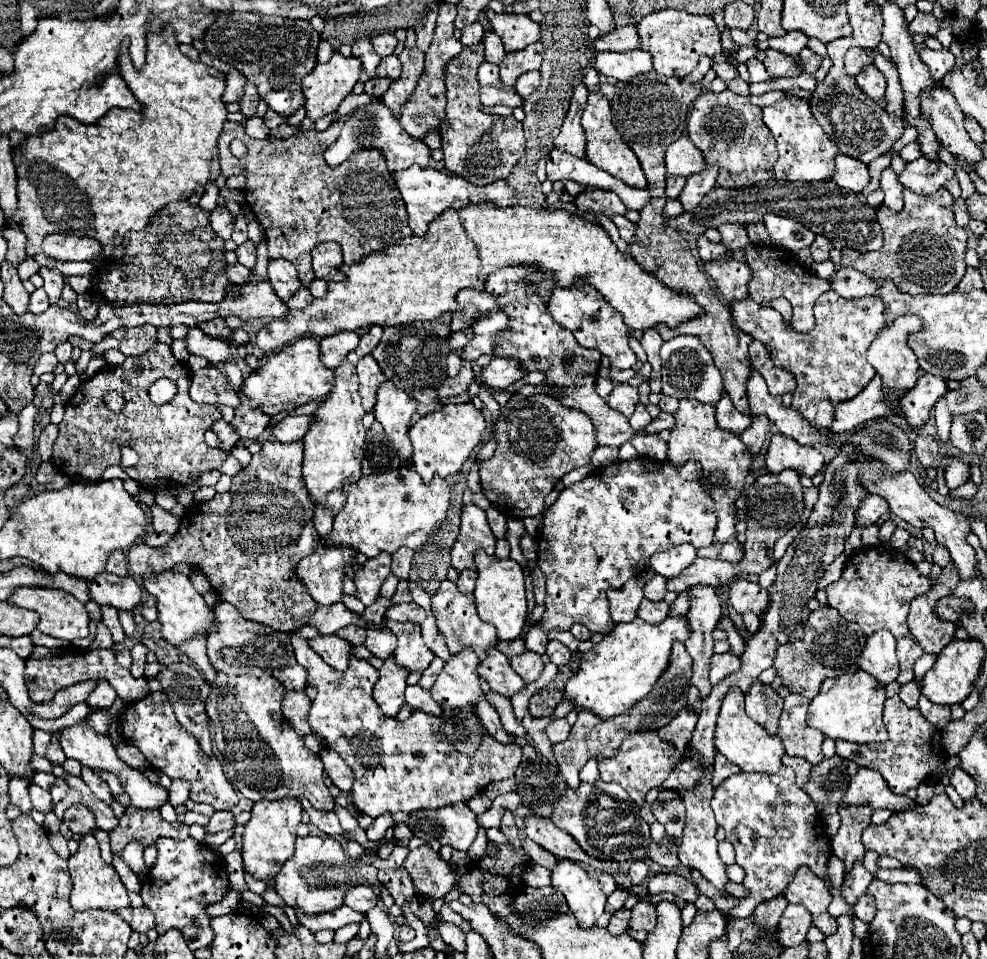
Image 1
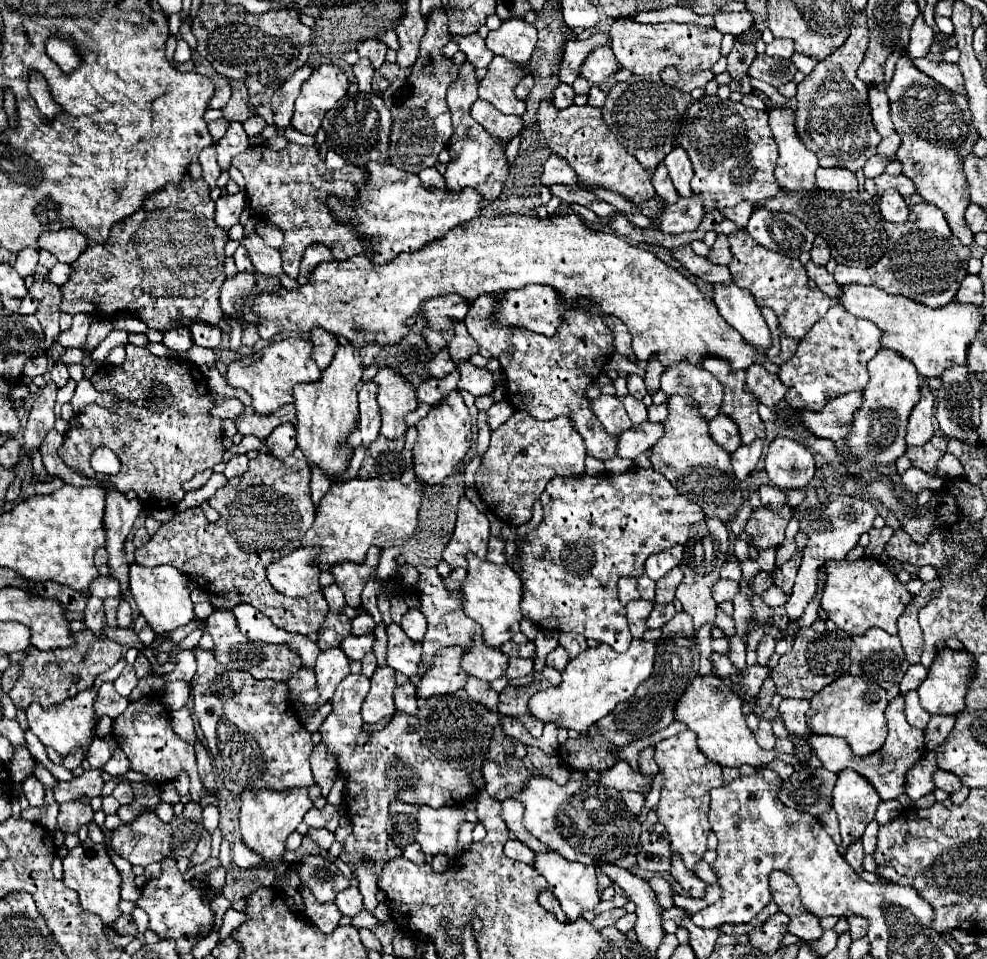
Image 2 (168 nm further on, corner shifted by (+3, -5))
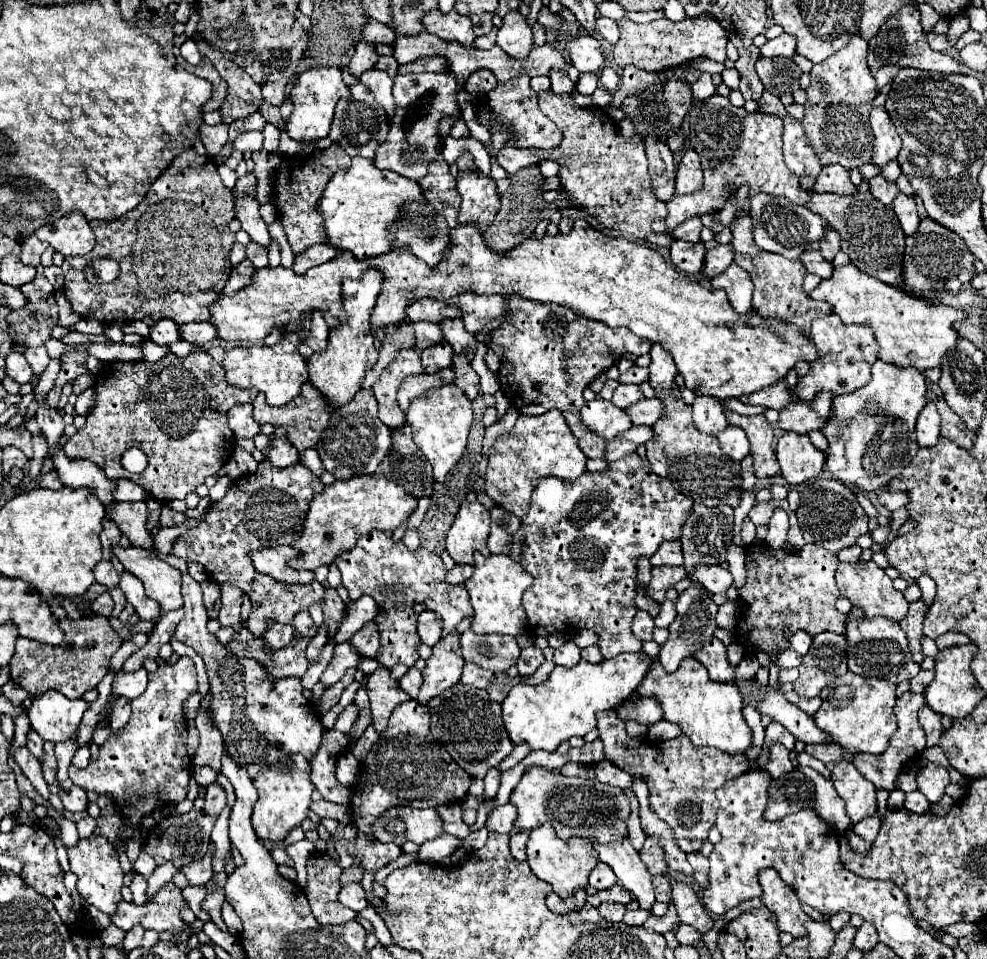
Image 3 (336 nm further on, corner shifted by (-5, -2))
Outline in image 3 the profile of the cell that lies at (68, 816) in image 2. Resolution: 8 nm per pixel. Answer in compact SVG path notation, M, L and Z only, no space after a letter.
M67 780L67 782L61 784L59 796L63 800L65 810L69 810L69 812L85 812L87 810L87 804L89 804L87 794L83 790L79 790L77 786L73 786L71 780Z

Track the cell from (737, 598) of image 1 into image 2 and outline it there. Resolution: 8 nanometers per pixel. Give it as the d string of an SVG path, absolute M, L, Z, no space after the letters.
M719 579L713 589L711 589L711 595L717 603L723 603L723 601L731 601L731 597L737 593L739 589L739 583L737 581L729 581L729 579Z

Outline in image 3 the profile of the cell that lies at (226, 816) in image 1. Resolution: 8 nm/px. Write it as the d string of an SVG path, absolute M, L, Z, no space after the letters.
M209 842L209 850L203 858L187 864L181 868L181 872L187 876L189 884L209 884L211 878L213 878L213 866L211 866L211 860L213 860L213 852L215 852L215 844Z

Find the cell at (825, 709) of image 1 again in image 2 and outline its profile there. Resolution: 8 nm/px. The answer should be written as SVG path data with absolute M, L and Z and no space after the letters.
M843 675L831 685L823 687L815 697L811 697L811 707L807 711L807 727L811 729L811 733L817 735L843 737L855 755L865 757L879 751L887 737L885 707L887 697L879 685L863 681L861 677Z

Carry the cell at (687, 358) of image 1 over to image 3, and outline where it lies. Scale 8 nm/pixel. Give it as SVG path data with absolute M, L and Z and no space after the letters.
M695 394L693 400L693 422L699 430L707 434L717 434L727 426L723 406L717 398L711 398L707 394Z

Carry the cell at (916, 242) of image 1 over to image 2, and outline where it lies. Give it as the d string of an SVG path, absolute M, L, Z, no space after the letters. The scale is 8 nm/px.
M919 203L909 207L909 219L905 223L885 223L885 231L889 235L889 249L883 259L869 269L837 265L833 275L835 281L839 285L875 285L887 293L909 297L927 307L945 307L951 303L967 275L967 261L971 259L971 251L969 247L955 241L943 211L939 211L935 205Z

